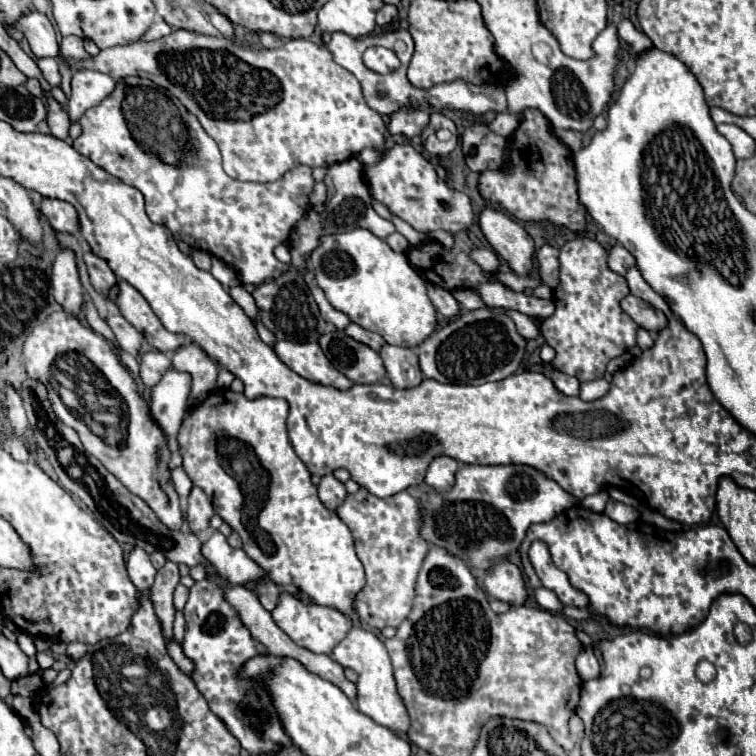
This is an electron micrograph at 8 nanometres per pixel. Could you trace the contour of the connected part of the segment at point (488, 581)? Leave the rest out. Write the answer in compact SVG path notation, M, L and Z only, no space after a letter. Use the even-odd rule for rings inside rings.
M497 562L485 576L485 592L501 602L507 604L525 604L527 588L521 576L521 570L511 562Z

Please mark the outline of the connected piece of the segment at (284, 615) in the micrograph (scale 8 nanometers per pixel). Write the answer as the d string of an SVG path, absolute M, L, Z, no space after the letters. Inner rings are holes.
M287 592L279 594L279 606L275 606L273 610L273 620L297 646L307 648L315 654L331 654L333 646L337 646L337 642L341 642L341 638L345 638L345 634L353 626L351 618L347 618L339 610L317 604L303 604Z

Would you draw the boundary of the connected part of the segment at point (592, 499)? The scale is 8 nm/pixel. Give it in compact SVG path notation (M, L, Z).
M601 490L599 496L589 496L587 500L583 500L583 504L587 504L587 508L593 512L601 512L605 508L605 496L607 496L607 490Z

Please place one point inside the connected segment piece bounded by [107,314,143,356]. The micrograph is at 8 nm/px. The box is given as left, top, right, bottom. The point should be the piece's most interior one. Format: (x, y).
(129, 339)

